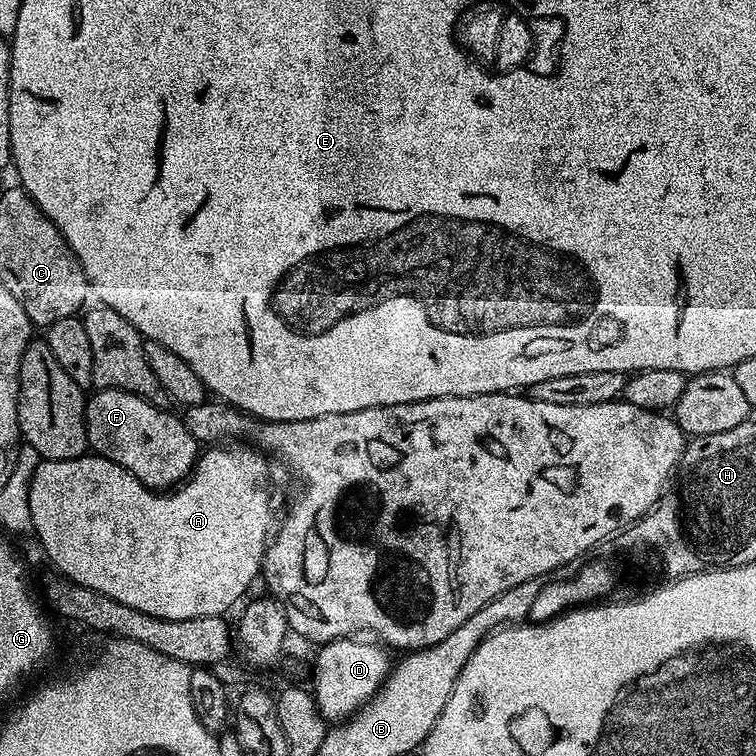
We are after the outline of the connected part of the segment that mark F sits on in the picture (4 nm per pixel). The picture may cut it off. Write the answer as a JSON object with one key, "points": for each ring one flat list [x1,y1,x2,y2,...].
{"points":[[102,388,91,393,86,404,86,423,88,426,88,447,97,456,104,456,122,466,134,478,153,490,172,490,183,485,191,476,198,461,198,442,190,434,175,411,154,406,143,396,135,396,133,392,123,392,117,388]]}

